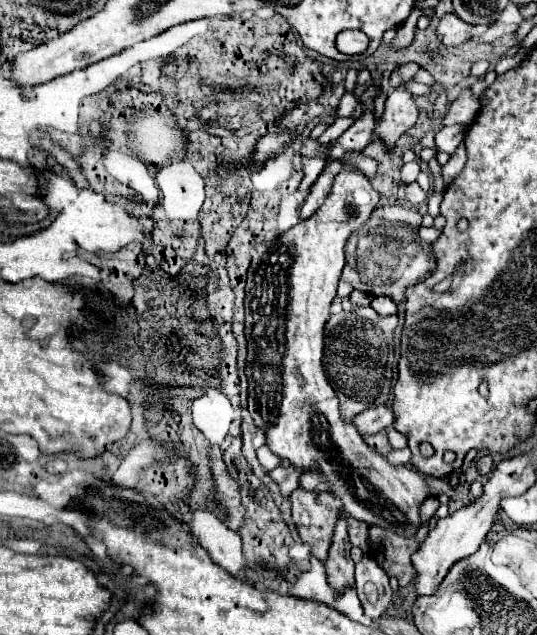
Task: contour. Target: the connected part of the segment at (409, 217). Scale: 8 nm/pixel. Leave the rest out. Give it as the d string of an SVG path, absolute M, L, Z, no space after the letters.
M385 205L385 207L375 209L371 219L359 231L355 231L351 235L351 239L347 239L347 247L345 247L347 261L345 261L341 279L345 279L355 289L359 289L371 297L385 295L385 297L393 299L395 305L399 305L405 299L405 289L409 285L415 285L415 283L427 279L435 269L435 259L429 251L429 243L425 243L417 235L419 227L421 227L421 215L417 213L417 209L413 205Z

